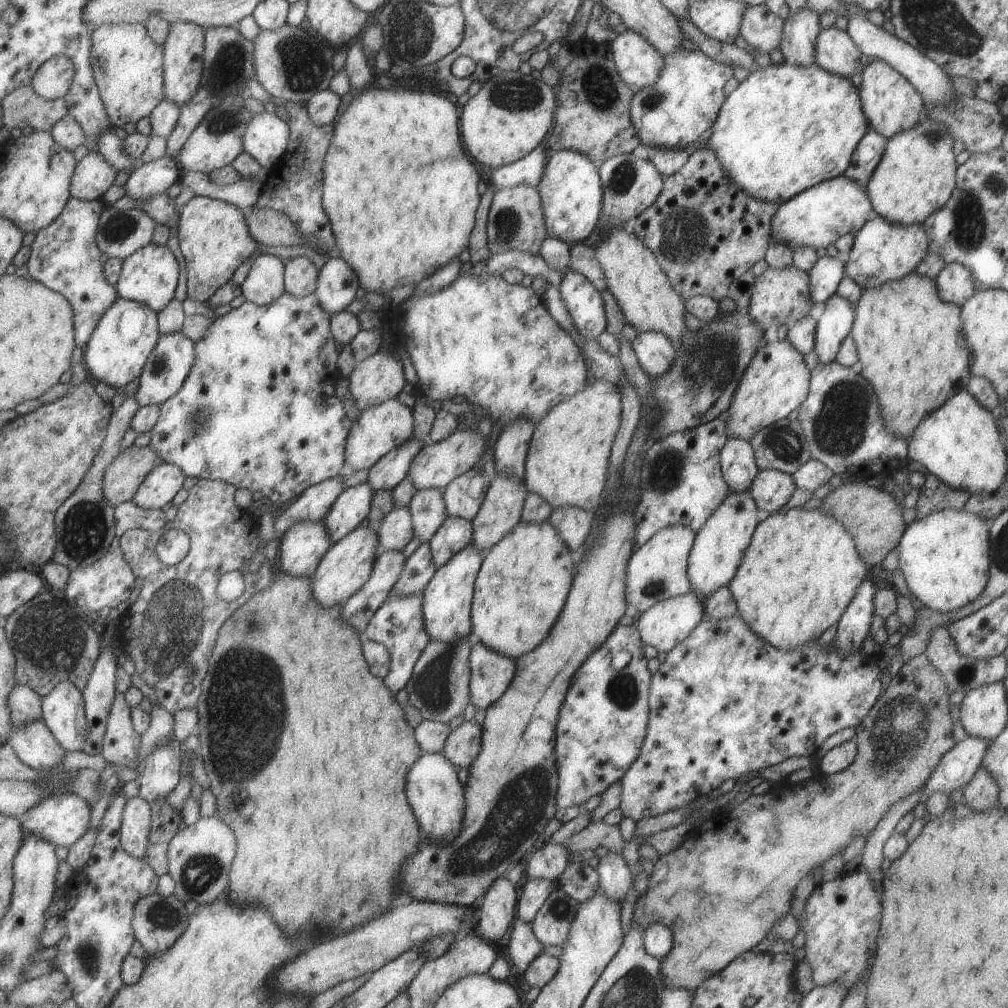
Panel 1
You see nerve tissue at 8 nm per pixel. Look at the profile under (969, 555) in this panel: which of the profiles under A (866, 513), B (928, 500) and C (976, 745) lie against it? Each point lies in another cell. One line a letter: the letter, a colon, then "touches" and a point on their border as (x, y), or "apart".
A: touches (901, 533)
B: touches (938, 510)
C: apart

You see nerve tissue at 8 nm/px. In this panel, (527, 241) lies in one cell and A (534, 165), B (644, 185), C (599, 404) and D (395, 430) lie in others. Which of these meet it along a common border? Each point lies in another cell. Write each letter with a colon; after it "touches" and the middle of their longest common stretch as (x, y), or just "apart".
A: touches (515, 185)
B: apart
C: apart
D: apart

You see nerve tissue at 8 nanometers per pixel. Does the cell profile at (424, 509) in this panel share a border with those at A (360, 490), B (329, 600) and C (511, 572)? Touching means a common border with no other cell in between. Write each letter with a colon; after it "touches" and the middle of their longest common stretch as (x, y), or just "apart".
A: apart
B: apart
C: apart

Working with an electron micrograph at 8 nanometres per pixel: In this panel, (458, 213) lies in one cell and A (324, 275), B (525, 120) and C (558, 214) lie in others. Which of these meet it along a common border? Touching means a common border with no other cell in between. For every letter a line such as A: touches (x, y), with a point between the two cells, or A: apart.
A: touches (349, 267)
B: touches (467, 154)
C: apart

